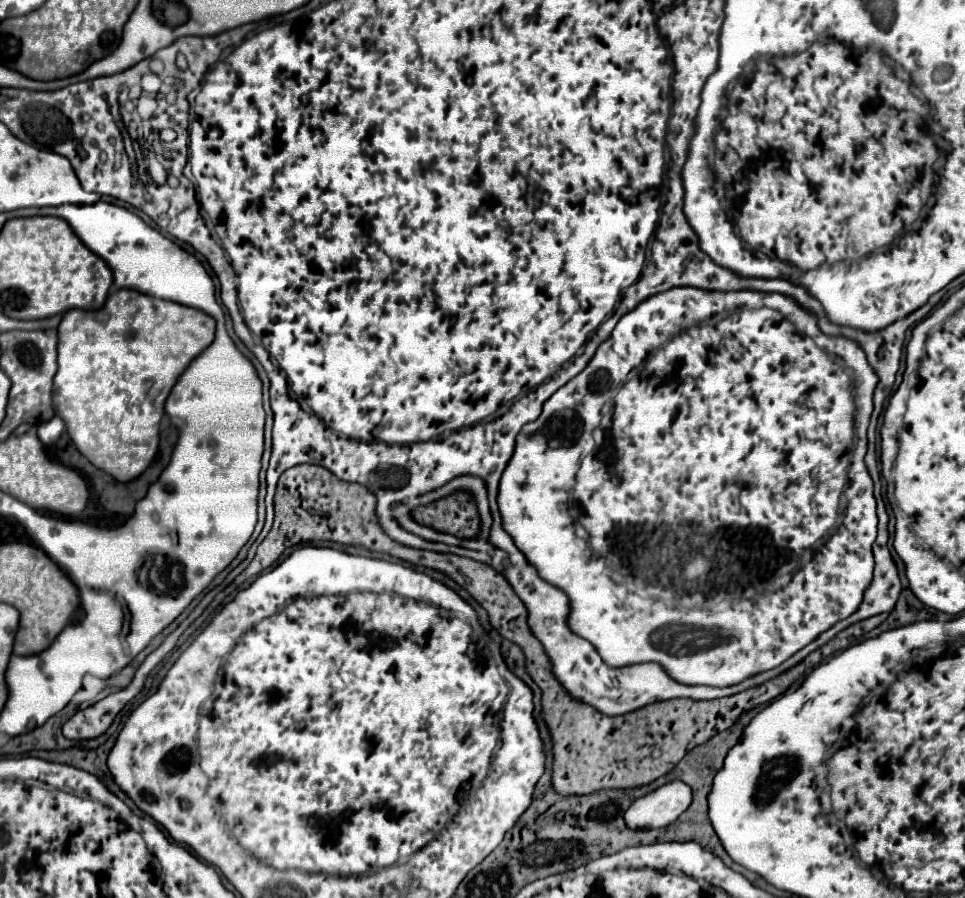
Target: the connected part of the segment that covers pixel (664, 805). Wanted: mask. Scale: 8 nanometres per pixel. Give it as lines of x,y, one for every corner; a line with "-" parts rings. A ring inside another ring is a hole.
668,782
638,798
626,812
626,824
636,830
672,824
692,802
692,788
684,782

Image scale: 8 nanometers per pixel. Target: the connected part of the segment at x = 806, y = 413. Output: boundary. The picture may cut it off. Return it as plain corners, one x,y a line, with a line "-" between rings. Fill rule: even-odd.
674,288
668,292
660,292
650,300
644,300
642,304
638,304
634,312
628,312
626,316
622,316
622,320
618,320
614,332
610,334
610,340
604,340
598,346
594,360
590,360
590,364
578,376
574,376
574,380
570,380
566,388
558,388
558,392
554,392
554,396
546,400
538,420
526,424
526,428
522,428
522,432
518,434
514,456
510,458
510,464
506,466
500,480
498,506
504,520
504,530
514,538
514,544
518,546
518,550
536,566
538,574
544,580
568,592
570,608
572,608
568,618
570,628
582,638
586,638
588,642
592,642
600,652
602,660
606,660
606,664
620,668
620,666
640,664
640,662
660,662
666,668
666,672
682,684
690,684
690,686
706,684
706,686
720,686
720,688
738,684
754,674
780,666
784,660
796,654
796,650
810,644
820,632
824,632
838,620
848,618
852,612
856,612
856,608
862,602
862,594
872,580
872,570
874,570
872,542
876,540
876,524
878,524
876,500
872,496
872,480
864,466
864,454
867,452
868,445
867,429
874,409
873,393
876,382
878,382
878,376
856,342
846,338
822,336
822,332
816,326
816,316
810,312
804,312
788,296
750,292
750,290
704,292
700,288
-
842,360
850,360
850,368
846,368
-
632,370
638,370
638,372
634,372
632,380
628,380
628,374
-
852,384
854,384
854,396
858,396
858,416
854,416
-
848,466
850,466
850,486
844,492
848,504
844,511
844,518
840,522
838,506
840,506
842,490
848,482
846,480
-
572,488
574,488
572,502
580,510
580,524
574,524
568,512
568,498

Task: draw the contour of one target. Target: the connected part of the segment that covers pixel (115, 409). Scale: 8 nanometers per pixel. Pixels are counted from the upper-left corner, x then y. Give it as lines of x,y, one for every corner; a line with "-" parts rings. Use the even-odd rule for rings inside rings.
116,290
114,294
110,294
106,306
102,306
100,310
78,310
78,308
68,310
62,316
62,322
58,326
58,372
54,376
52,404
54,404
56,414
62,416
64,424
66,424
66,432
72,438
72,442
76,444
76,448
80,450
80,454
86,456
96,468
114,476
118,482
130,482
130,480
138,478
150,466
150,462
154,460
154,456
158,452
160,418
164,414
164,402
166,402
172,386
176,384
180,374
188,368
190,360
194,360
202,350
206,350
210,346
210,342
214,340
214,328
216,328
214,318
202,310
188,308
188,306
182,306
182,304
176,304
170,300
162,300
162,298
152,298
152,296
146,296
136,290

